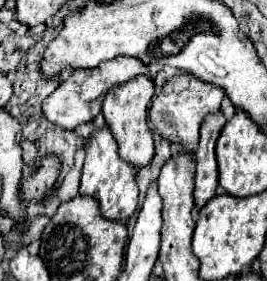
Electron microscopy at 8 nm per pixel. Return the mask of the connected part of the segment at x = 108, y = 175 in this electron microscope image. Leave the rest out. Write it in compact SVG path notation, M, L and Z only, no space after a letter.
M108 126L94 130L92 136L86 140L84 150L86 150L86 162L80 180L80 194L94 196L100 202L100 212L104 218L126 222L138 206L138 184L134 166L120 158L118 144Z

